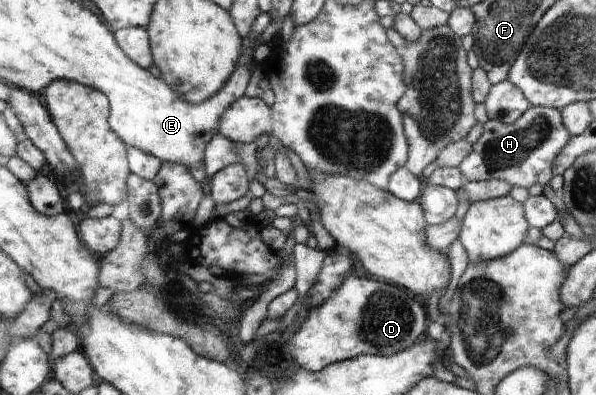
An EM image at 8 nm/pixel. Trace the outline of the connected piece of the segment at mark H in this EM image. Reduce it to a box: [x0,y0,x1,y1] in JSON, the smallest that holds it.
[458,106,569,189]

